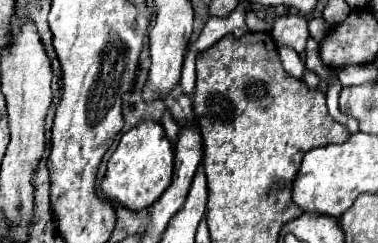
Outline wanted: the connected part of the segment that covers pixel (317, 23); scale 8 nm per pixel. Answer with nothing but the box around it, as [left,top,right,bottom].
[308,17,330,41]

